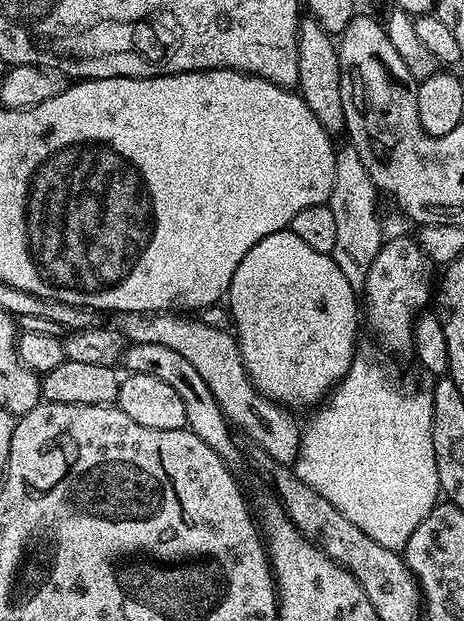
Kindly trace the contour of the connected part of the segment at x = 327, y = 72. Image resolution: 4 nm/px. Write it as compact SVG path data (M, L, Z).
M313 17L303 18L298 24L297 86L300 88L302 100L308 105L308 109L312 109L325 131L329 131L334 137L346 131L338 48L330 32L324 30Z

